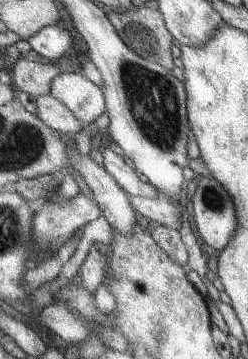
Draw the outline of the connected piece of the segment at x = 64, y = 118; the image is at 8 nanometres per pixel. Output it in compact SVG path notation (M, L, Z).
M50 94L38 98L38 112L37 115L52 129L63 134L74 135L79 133L85 126L69 105Z

